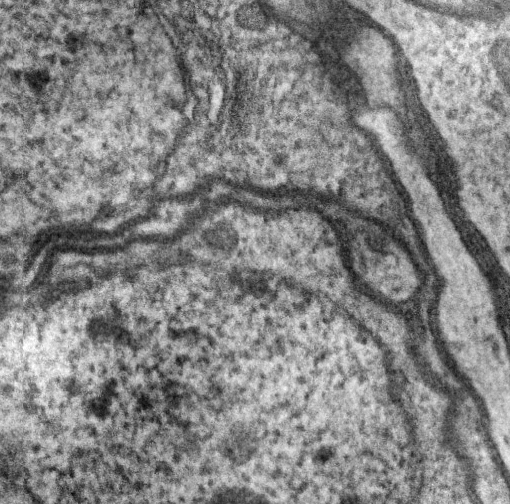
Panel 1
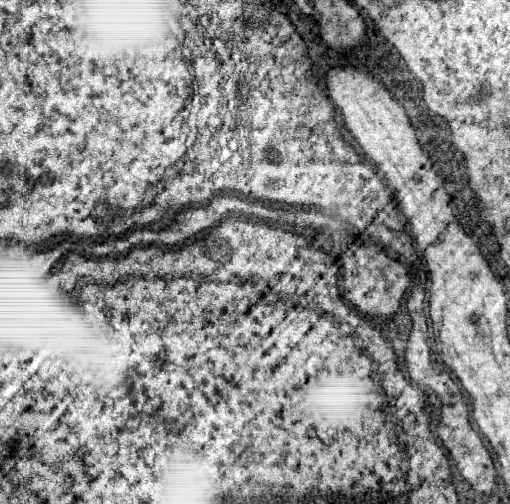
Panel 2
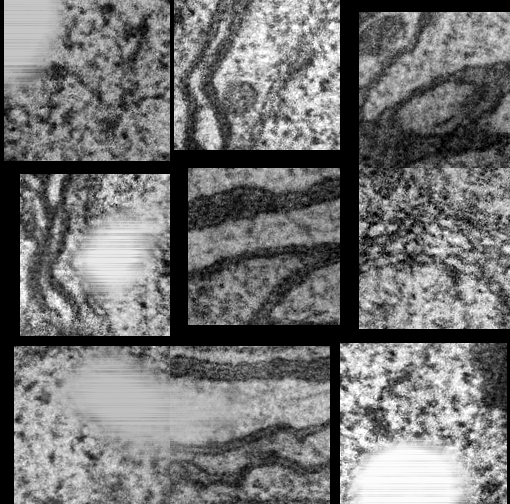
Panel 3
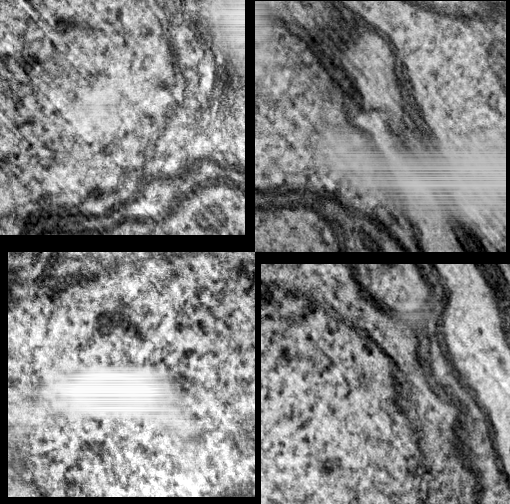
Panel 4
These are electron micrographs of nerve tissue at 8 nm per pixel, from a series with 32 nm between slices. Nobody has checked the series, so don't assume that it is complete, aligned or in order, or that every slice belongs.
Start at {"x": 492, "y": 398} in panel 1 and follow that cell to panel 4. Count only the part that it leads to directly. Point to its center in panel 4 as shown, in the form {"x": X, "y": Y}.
{"x": 479, "y": 351}

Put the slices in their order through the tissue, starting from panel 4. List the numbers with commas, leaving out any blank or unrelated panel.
4, 1, 3, 2

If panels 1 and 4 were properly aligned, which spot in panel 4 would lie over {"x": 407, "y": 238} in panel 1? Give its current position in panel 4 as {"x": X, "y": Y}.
{"x": 403, "y": 238}

